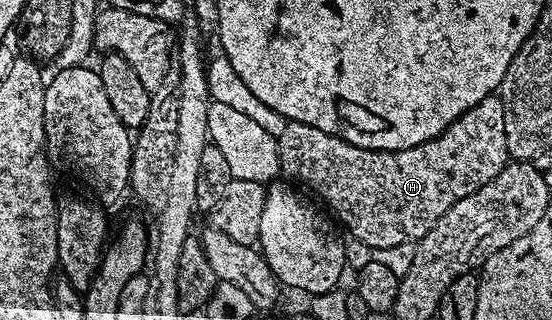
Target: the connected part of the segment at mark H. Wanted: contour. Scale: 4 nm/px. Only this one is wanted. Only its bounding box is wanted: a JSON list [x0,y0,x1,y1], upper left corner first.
[306,96,507,249]

